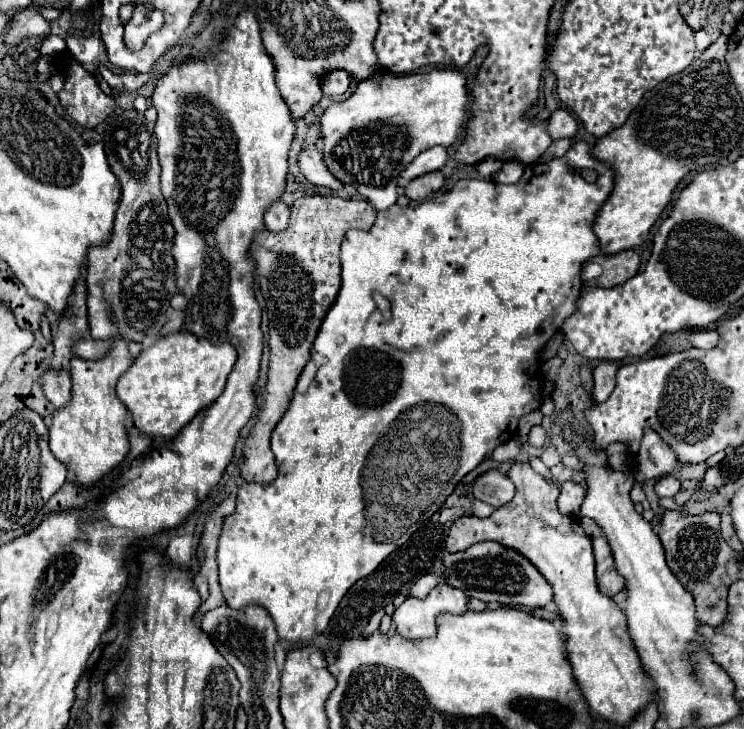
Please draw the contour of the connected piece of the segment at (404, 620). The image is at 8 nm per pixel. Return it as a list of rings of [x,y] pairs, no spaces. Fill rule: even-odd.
[[[440,582],[426,598],[406,598],[392,614],[392,624],[404,640],[436,636],[436,618],[440,614],[466,614],[468,596]]]

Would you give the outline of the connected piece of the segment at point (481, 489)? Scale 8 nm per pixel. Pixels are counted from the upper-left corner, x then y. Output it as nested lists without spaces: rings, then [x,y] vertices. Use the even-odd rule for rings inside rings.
[[[490,470],[474,482],[474,496],[496,508],[508,504],[514,498],[514,492],[514,484],[498,470]]]

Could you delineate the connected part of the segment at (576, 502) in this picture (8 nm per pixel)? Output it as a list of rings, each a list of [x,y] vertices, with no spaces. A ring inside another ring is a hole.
[[[562,482],[560,484],[560,498],[558,498],[558,508],[560,512],[568,514],[568,516],[578,516],[580,504],[584,502],[586,490],[576,484],[576,482]]]

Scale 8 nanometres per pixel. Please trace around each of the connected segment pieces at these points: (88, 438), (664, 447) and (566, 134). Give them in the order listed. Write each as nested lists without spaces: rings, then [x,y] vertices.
[[[116,340],[110,354],[102,360],[90,362],[72,358],[72,402],[60,408],[52,416],[50,426],[50,450],[68,468],[68,476],[74,476],[78,488],[96,486],[106,474],[110,474],[126,454],[130,452],[128,432],[124,426],[126,408],[116,396],[118,378],[130,368],[132,360],[124,340]]]
[[[654,430],[644,432],[636,462],[638,462],[636,482],[660,478],[680,466],[680,460],[676,460],[676,454],[668,448],[668,444],[664,444],[664,440]]]
[[[558,108],[556,112],[552,112],[550,116],[550,124],[548,124],[548,132],[554,140],[558,138],[572,138],[577,133],[578,122],[573,114],[566,108]]]

